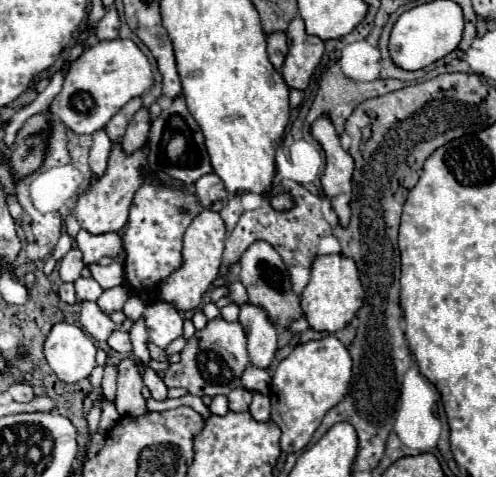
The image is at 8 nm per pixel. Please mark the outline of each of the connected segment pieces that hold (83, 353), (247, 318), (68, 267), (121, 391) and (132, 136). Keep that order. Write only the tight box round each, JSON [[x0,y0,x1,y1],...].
[[44,324,96,384],[238,304,278,370],[60,248,84,282],[116,360,148,416],[122,108,150,154]]

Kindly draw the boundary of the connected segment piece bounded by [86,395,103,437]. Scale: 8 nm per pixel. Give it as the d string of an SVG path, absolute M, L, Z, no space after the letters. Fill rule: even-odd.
M100 395L99 398L94 402L92 408L90 409L89 413L86 416L87 422L88 422L88 428L90 432L91 437L93 434L97 432L98 424L101 417L101 400L103 395Z

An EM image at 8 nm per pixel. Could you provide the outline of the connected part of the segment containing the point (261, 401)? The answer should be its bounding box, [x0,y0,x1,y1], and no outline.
[250,392,270,422]

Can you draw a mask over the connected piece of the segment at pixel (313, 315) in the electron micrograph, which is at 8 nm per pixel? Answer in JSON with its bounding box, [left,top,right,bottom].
[302,254,364,332]

